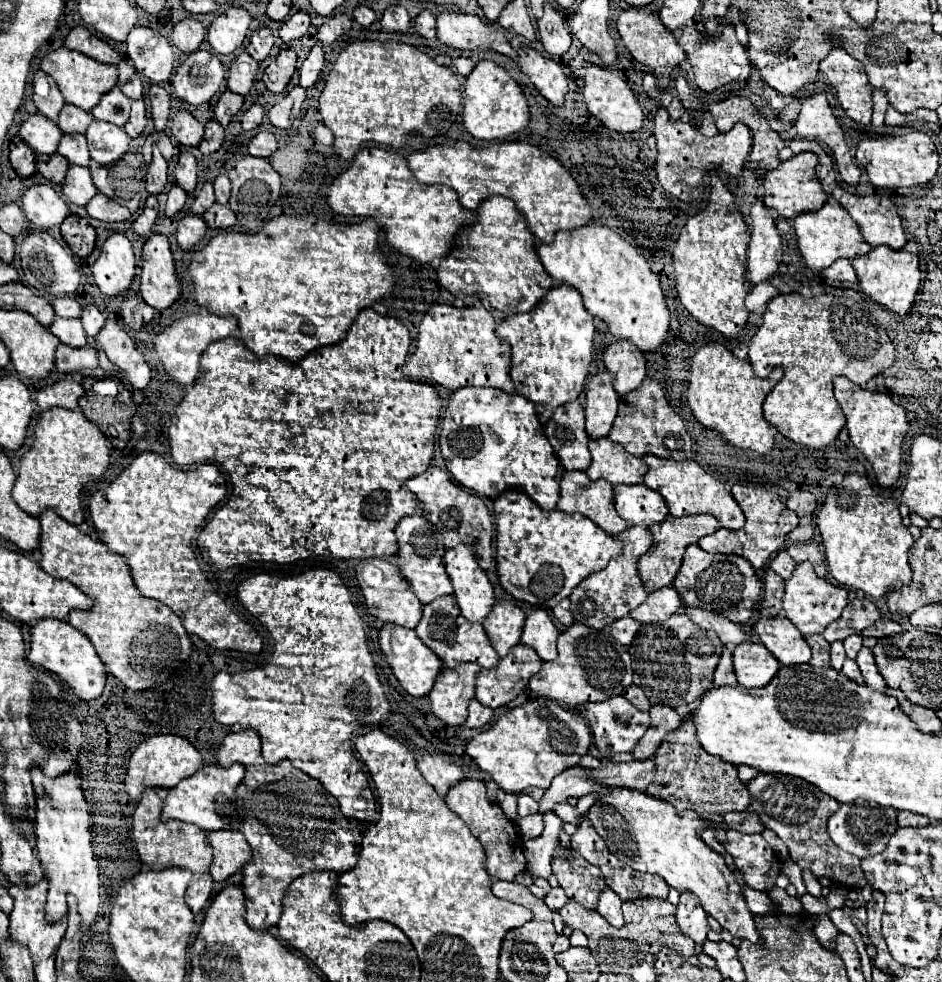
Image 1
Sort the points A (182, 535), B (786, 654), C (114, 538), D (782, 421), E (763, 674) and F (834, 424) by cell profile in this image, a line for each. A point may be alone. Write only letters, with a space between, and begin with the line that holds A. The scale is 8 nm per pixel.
A C
B
D F
E

